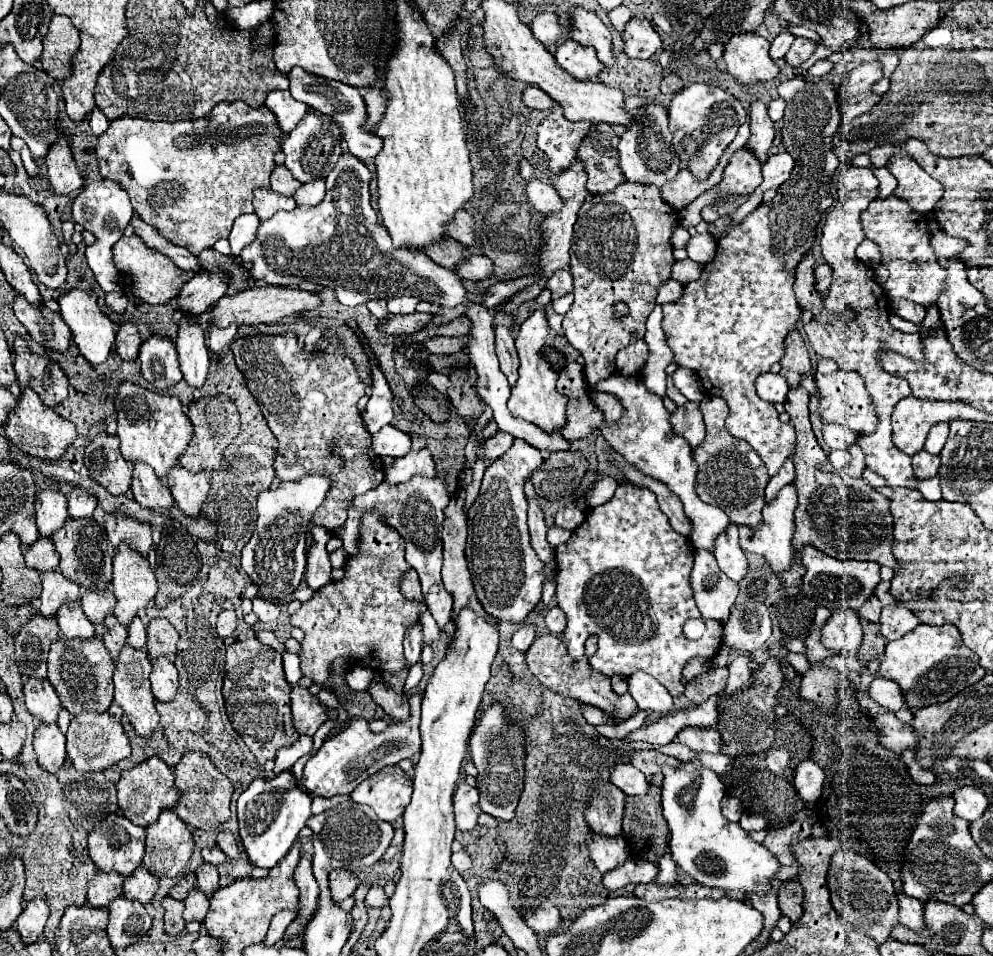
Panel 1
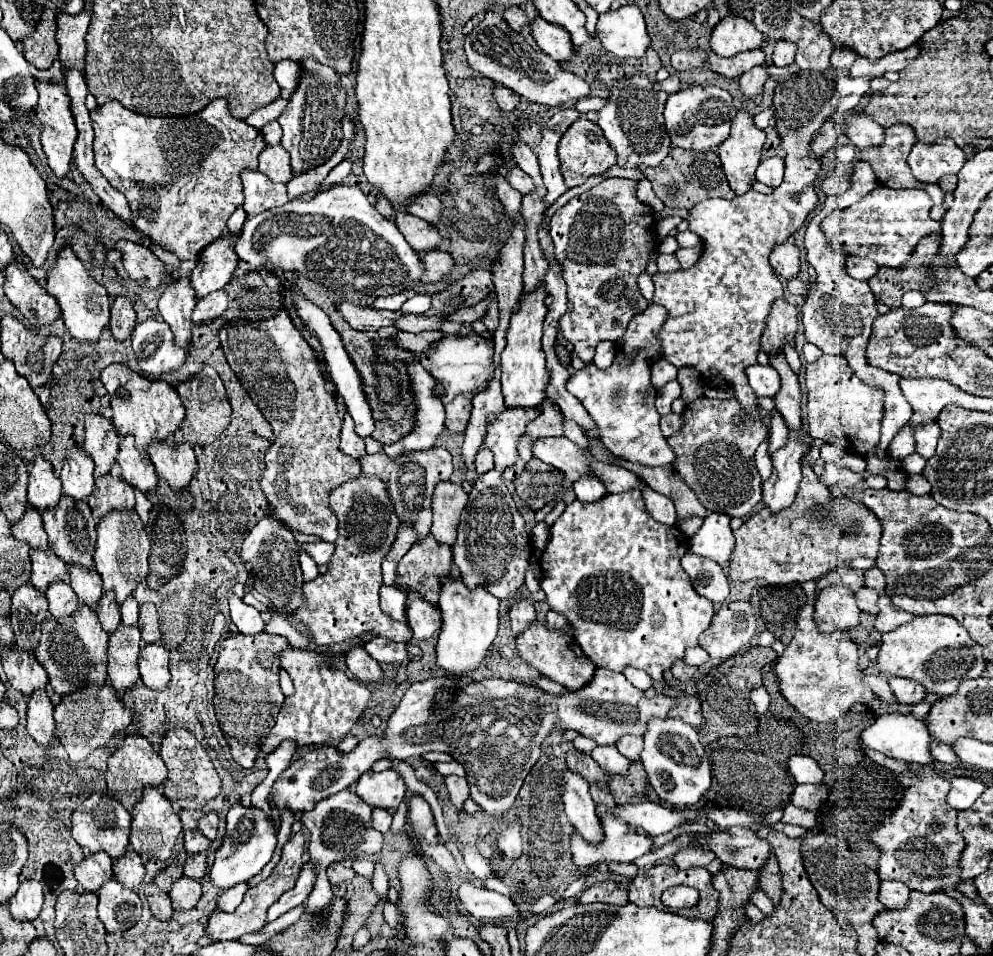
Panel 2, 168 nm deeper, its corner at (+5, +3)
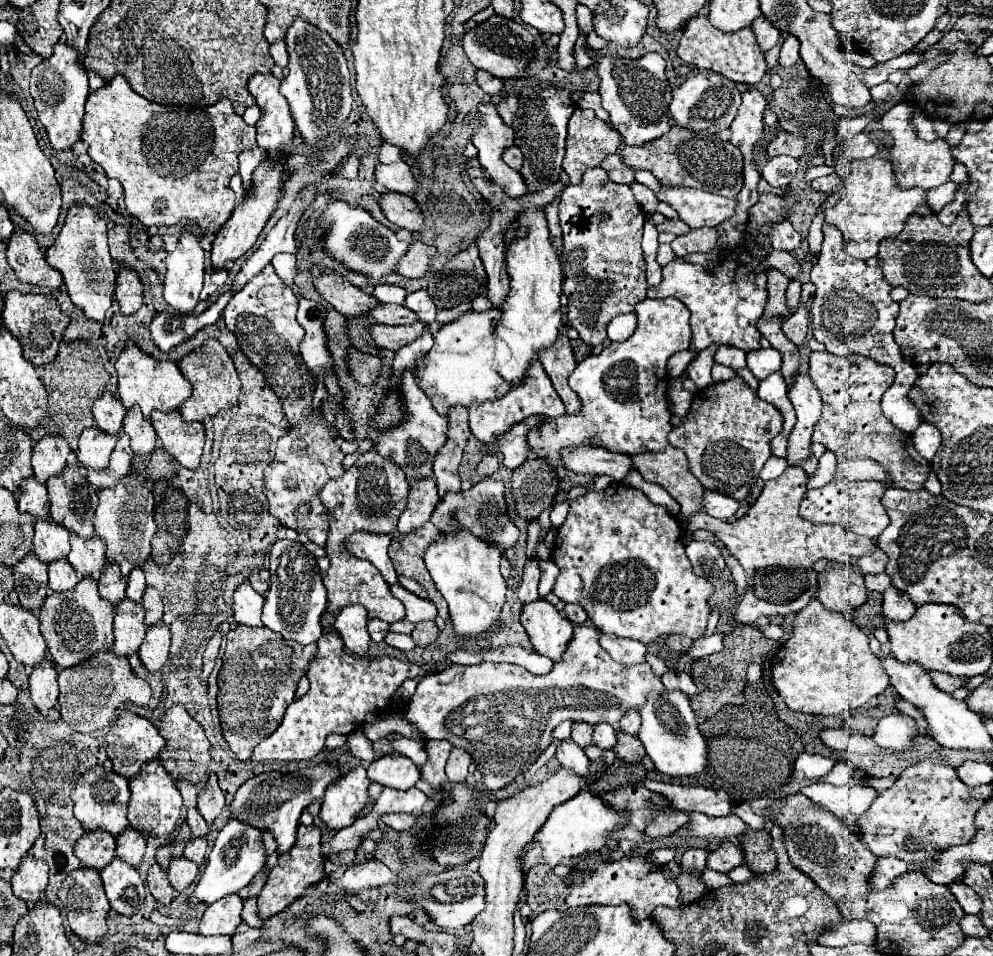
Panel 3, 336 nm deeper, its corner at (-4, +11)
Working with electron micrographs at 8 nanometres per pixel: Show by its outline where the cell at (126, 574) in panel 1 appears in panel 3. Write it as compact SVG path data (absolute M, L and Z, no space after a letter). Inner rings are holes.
M131 471L129 475L121 477L115 487L99 489L97 497L99 505L93 517L95 533L107 543L107 561L117 563L121 573L127 577L131 569L143 567L145 559L151 555L151 537L157 531L153 521L153 493L147 489L143 473Z

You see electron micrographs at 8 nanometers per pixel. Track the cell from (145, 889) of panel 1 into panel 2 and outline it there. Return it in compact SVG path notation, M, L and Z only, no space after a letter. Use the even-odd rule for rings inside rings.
M128 847L128 853L124 857L114 861L114 879L130 889L138 889L142 885L144 863L138 853L132 853L132 847Z

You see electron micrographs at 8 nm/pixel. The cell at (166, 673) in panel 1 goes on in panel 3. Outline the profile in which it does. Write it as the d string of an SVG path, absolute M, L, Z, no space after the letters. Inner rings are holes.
M151 625L147 627L145 641L141 643L137 655L147 671L159 671L169 659L169 645L171 645L171 631L165 625Z

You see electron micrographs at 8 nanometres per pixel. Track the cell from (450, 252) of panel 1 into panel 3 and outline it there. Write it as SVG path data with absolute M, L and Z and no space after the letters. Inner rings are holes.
M385 191L385 193L381 193L379 205L381 205L381 211L385 213L385 217L403 229L419 231L425 227L423 215L421 215L417 203L409 195L403 195L397 191Z

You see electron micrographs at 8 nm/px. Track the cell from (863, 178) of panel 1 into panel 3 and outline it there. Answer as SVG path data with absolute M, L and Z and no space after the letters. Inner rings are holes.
M833 173L833 175L827 175L827 177L819 177L815 181L811 181L811 189L813 191L821 191L821 193L833 193L835 187L839 183L839 177Z

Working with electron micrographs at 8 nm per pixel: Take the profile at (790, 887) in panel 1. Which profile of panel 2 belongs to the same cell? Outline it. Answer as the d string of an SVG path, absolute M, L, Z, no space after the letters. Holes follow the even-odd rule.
M772 855L772 861L764 869L760 869L758 877L760 877L760 889L774 901L774 905L778 905L782 897L782 875L774 855Z

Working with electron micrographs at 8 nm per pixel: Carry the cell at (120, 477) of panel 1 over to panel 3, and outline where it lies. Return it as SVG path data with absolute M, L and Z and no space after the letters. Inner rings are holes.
M105 391L93 403L93 413L97 413L97 425L99 425L99 429L103 429L107 433L119 433L127 409L123 407L123 403L113 393Z

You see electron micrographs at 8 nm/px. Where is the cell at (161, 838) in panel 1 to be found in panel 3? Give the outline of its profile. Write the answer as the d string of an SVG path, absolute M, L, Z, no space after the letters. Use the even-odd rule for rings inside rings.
M159 759L147 761L141 767L141 771L133 779L129 779L129 791L131 791L131 797L129 797L127 819L129 819L129 825L133 829L143 833L145 837L147 835L159 835L161 837L161 835L169 835L175 831L183 801L181 801L181 793L179 793L175 781L165 771L165 767L161 765Z

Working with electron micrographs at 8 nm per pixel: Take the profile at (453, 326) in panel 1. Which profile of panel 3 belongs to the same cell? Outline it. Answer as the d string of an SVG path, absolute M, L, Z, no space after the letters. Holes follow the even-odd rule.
M377 305L369 311L367 317L371 323L383 325L407 325L417 321L417 317L413 317L413 311L403 309L403 305Z

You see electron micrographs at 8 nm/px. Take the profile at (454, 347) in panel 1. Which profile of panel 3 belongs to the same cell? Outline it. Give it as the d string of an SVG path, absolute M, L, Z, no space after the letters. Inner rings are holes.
M411 323L411 325L369 325L371 337L379 349L399 349L401 345L407 345L415 341L423 333L421 323Z

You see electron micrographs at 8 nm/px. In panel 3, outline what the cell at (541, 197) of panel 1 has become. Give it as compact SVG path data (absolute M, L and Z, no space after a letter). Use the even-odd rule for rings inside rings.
M513 145L513 147L507 147L507 149L503 151L501 159L503 159L511 169L515 169L515 171L519 171L521 165L523 165L523 153L521 153L521 149L517 149L515 145Z

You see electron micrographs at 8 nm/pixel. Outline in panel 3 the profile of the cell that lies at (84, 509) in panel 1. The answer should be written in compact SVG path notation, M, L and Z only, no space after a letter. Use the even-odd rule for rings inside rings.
M97 427L83 429L79 437L79 451L77 451L79 463L85 467L93 467L93 469L105 469L117 439L119 439L117 433L111 435Z

